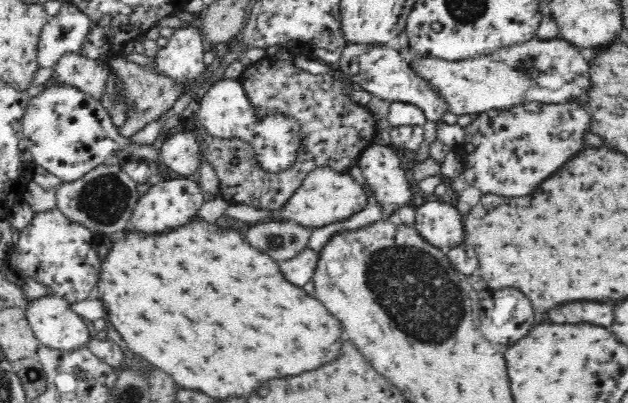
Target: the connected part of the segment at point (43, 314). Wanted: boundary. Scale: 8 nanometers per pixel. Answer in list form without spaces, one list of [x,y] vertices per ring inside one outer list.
[[[56,294],[35,299],[26,314],[41,346],[73,352],[84,349],[93,340],[80,314]]]

